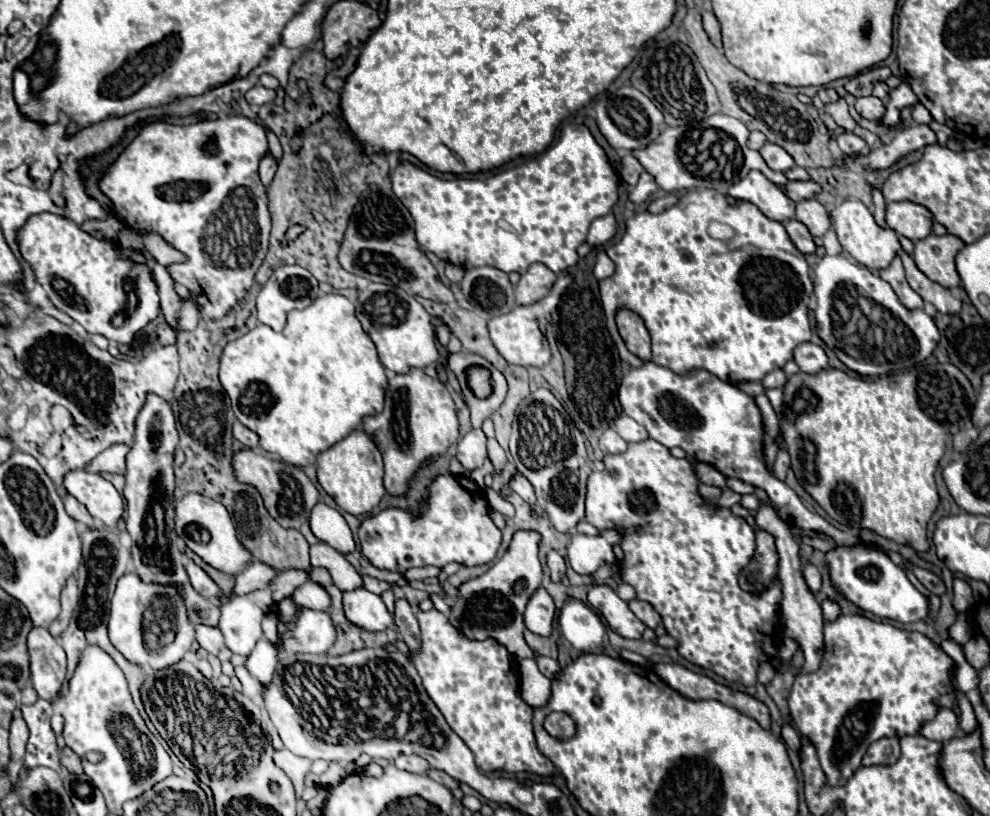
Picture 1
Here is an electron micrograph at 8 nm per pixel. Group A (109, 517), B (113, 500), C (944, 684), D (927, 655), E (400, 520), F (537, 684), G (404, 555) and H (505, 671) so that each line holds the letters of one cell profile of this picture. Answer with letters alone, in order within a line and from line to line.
A B
C D
E G
F
H

